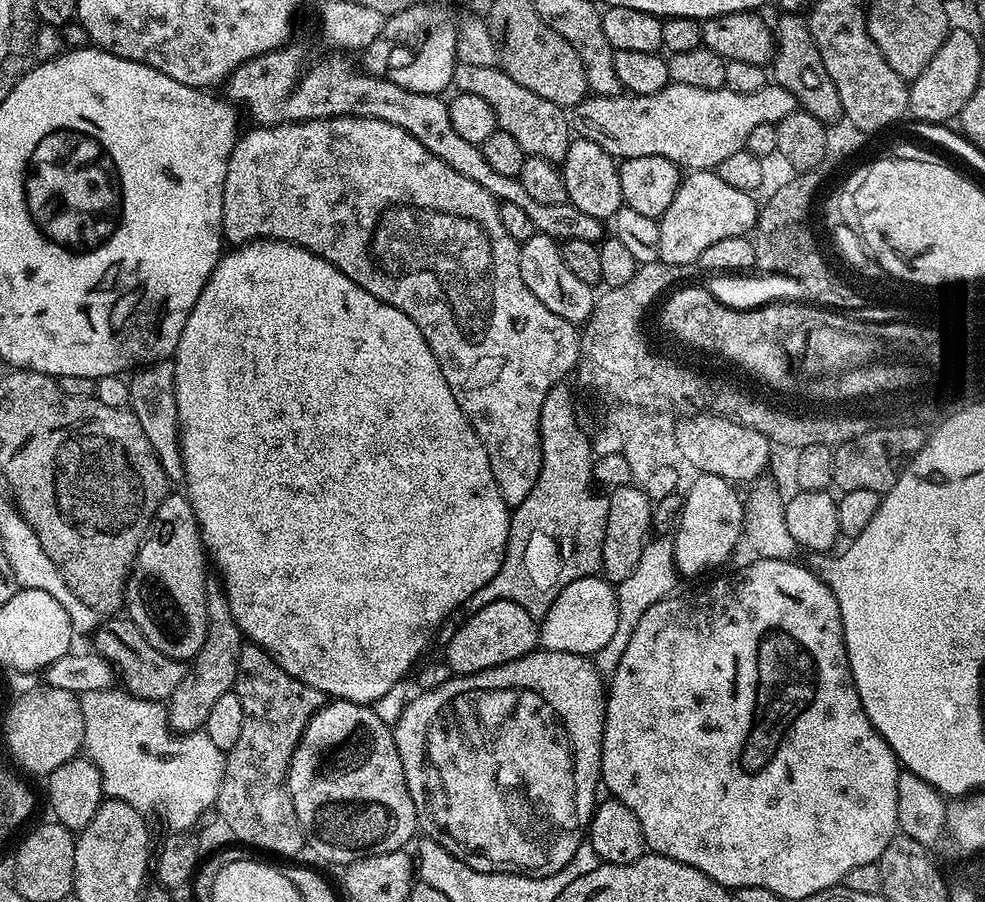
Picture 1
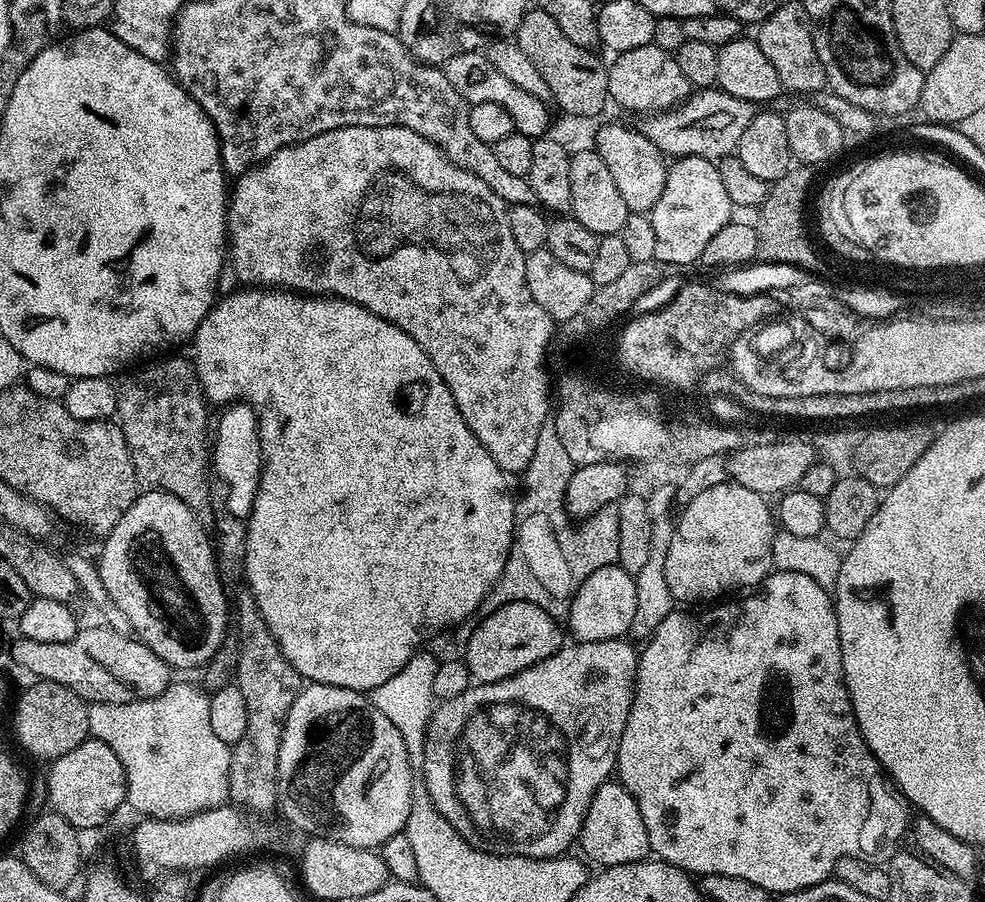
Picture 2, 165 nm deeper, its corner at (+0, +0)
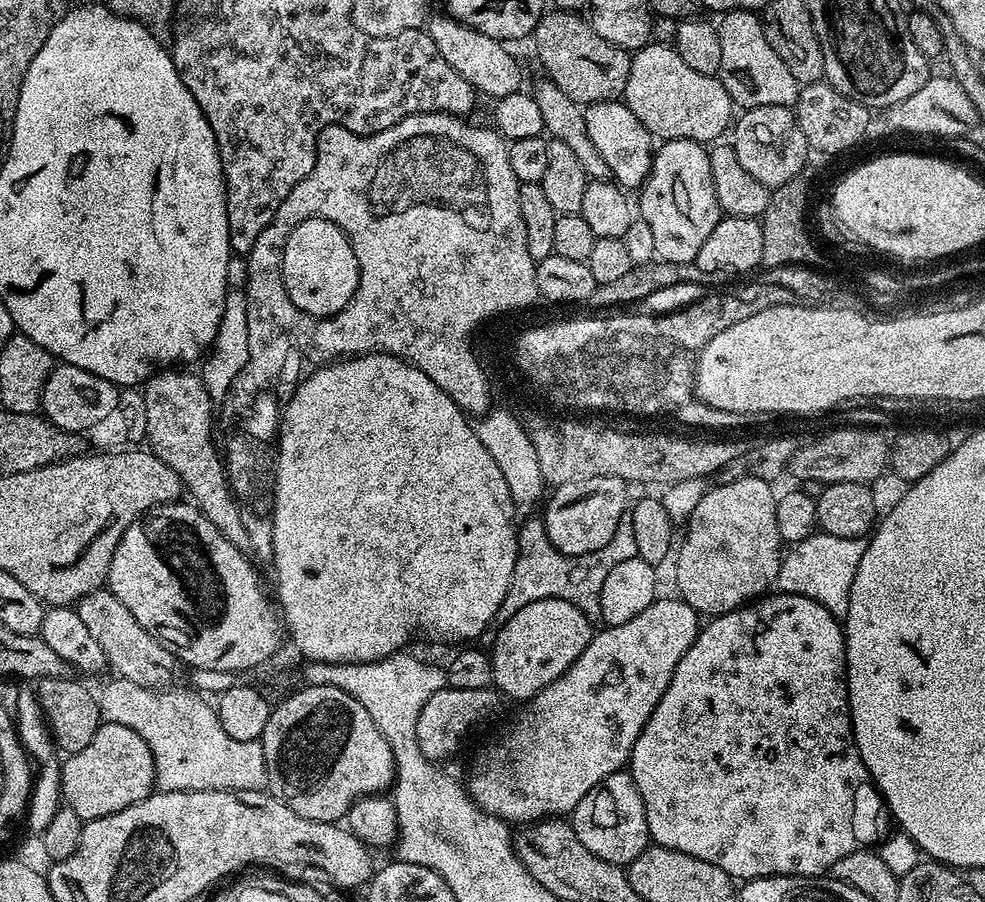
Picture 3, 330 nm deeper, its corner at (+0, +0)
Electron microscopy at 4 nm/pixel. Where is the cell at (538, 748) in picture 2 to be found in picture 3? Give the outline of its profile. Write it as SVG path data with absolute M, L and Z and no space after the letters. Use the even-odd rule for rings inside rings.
M657 598L642 614L630 618L630 622L601 627L580 657L550 686L527 701L516 721L477 754L472 777L466 780L466 791L472 801L487 816L497 816L512 826L527 826L545 818L571 814L602 778L621 771L631 761L634 742L638 742L650 714L658 706L660 694L666 690L682 654L686 654L701 627L698 613L679 598Z

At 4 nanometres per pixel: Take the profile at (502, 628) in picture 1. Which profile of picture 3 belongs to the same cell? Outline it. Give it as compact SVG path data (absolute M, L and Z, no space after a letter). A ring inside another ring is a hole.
M565 600L530 602L502 626L492 643L492 683L512 700L527 702L554 682L586 650L594 627L589 613Z

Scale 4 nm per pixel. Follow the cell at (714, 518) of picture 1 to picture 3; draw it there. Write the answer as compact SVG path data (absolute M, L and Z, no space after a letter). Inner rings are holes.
M753 476L735 480L729 485L716 484L707 489L705 496L694 507L692 516L686 520L688 533L681 544L679 541L675 553L676 588L680 591L677 592L679 599L685 600L696 613L711 618L723 612L732 612L765 595L775 585L782 559L782 541L776 521L778 496L772 493L772 487L769 481Z

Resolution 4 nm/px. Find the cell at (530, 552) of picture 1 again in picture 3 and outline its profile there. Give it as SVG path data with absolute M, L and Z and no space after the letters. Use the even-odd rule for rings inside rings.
M631 511L622 514L618 522L618 530L614 530L614 538L610 538L610 542L606 542L602 550L577 557L562 554L552 545L544 529L543 519L525 519L518 528L518 555L512 575L512 584L506 590L508 604L502 604L504 608L498 606L500 620L491 620L486 630L482 630L478 641L479 647L485 650L491 649L504 623L514 618L514 614L518 614L518 610L522 610L522 606L530 602L565 600L578 606L578 610L583 612L599 613L602 582L606 582L606 574L610 574L610 570L618 566L618 562L626 562L637 556L637 550L638 546L634 539L634 518Z

